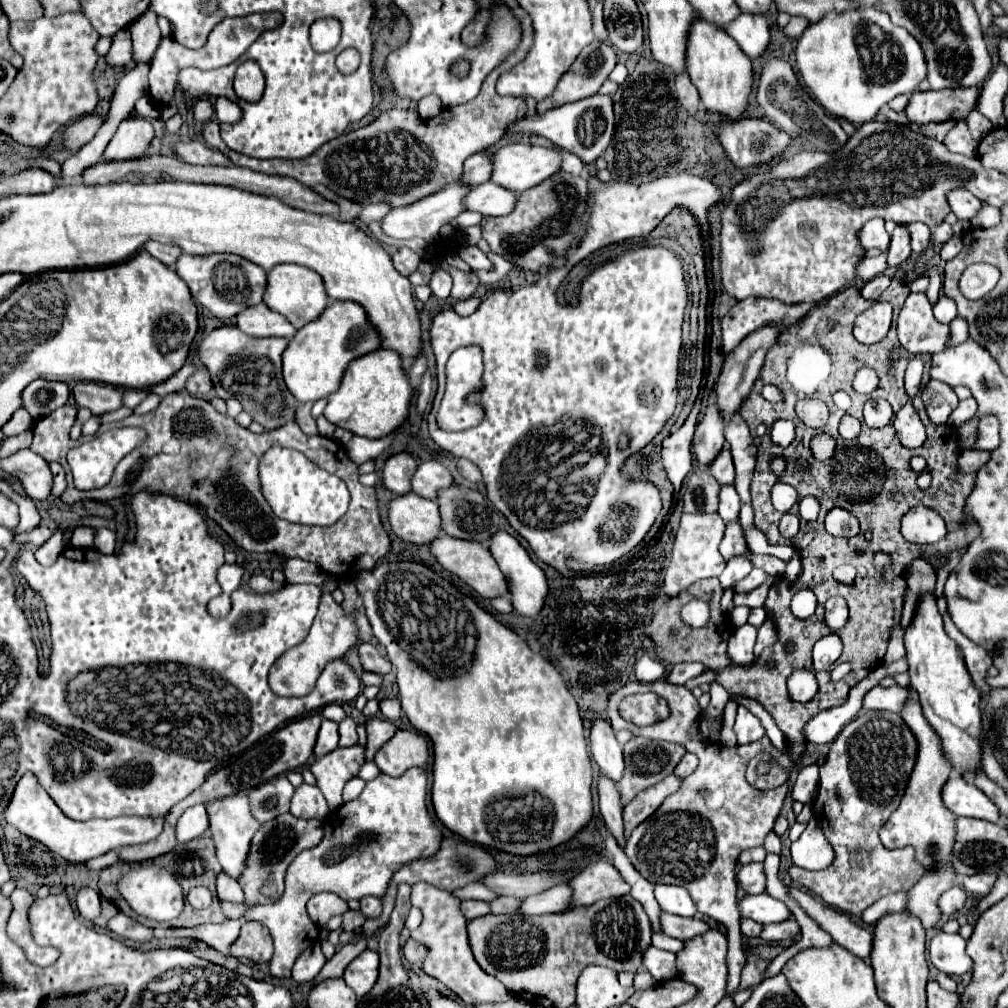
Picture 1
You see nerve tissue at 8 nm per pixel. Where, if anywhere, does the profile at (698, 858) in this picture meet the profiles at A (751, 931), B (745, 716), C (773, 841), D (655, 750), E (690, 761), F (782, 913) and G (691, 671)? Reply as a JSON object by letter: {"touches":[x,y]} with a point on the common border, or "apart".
{"A":{"touches":[740,928]},"B":{"touches":[752,742]},"C":{"touches":[766,836]},"D":{"touches":[662,740]},"E":{"touches":[696,766]},"F":{"touches":[738,910]},"G":{"touches":[672,683]}}

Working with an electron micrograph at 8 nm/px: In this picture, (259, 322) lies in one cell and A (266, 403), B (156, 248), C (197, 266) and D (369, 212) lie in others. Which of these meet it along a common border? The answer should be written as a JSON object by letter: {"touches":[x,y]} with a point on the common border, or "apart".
{"A":{"touches":[257,336]},"B":"apart","C":{"touches":[248,307]},"D":"apart"}

